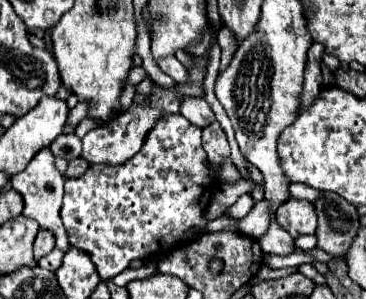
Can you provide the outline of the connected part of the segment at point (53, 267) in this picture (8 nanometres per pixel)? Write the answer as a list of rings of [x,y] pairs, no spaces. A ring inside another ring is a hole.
[[[53,249],[49,255],[45,255],[41,261],[39,261],[39,265],[43,267],[43,269],[49,269],[49,271],[57,271],[59,267],[61,267],[61,261],[63,261],[63,255],[65,253],[61,253],[61,249]]]

